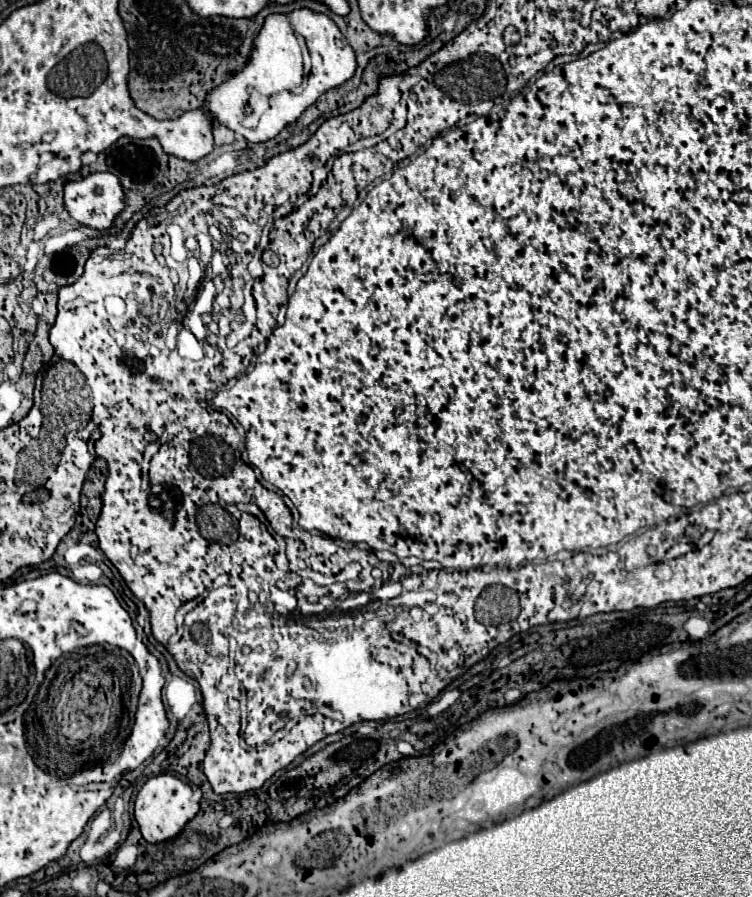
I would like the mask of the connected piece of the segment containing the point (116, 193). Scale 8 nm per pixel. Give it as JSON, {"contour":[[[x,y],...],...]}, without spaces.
{"contour":[[[94,173],[66,185],[66,209],[80,223],[94,229],[112,227],[114,217],[124,209],[124,191],[112,173]]]}

